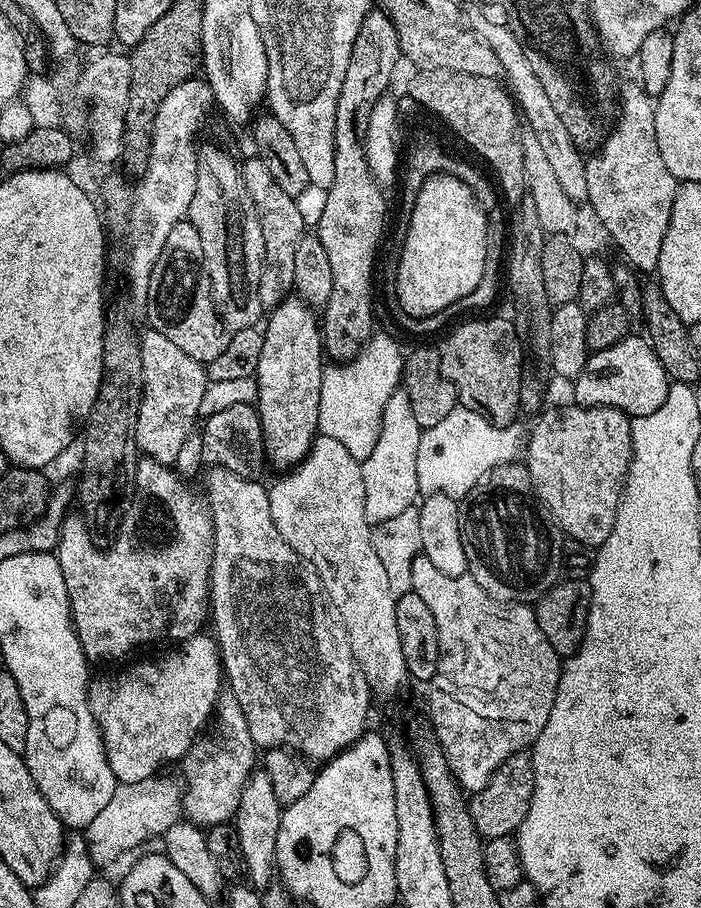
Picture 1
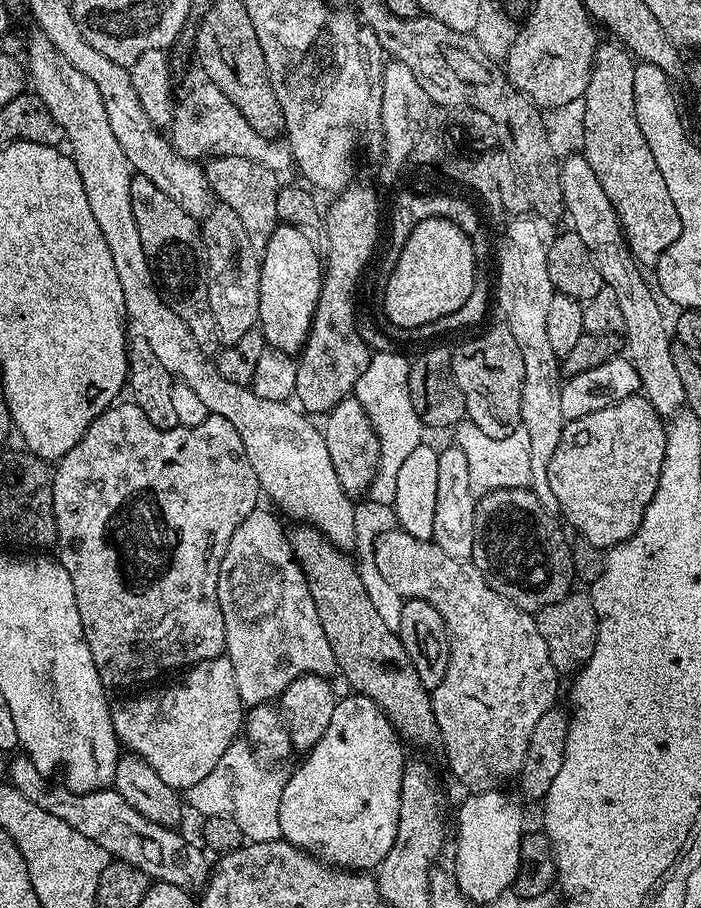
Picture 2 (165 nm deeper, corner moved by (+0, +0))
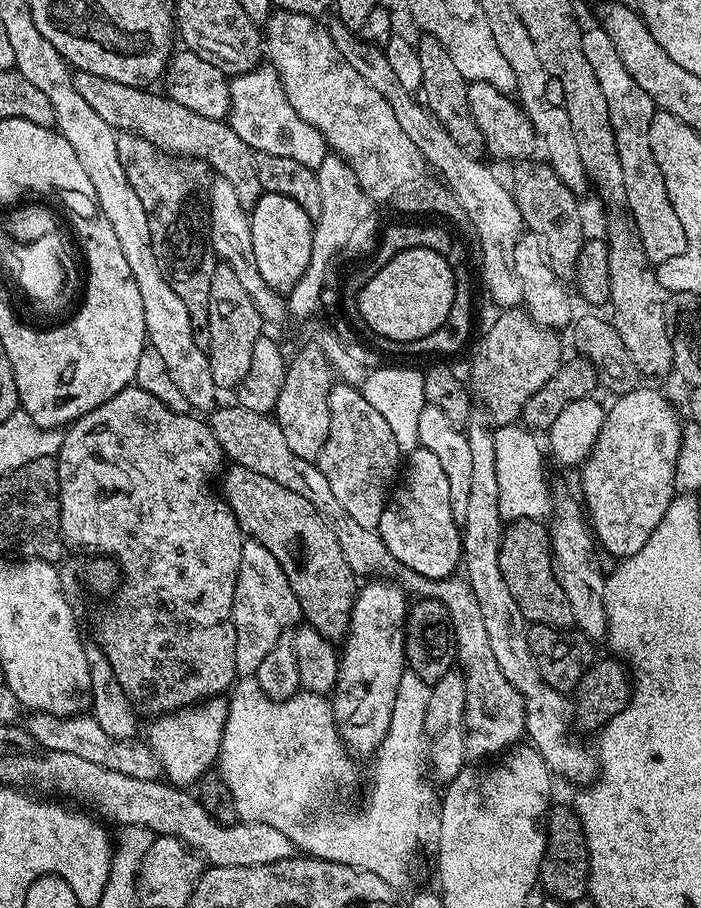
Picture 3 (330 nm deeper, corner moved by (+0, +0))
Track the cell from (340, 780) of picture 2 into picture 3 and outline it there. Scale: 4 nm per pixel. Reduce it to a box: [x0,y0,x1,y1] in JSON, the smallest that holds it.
[330,578,410,758]

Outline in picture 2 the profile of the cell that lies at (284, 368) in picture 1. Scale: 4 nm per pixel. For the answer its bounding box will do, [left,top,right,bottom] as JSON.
[258,223,324,354]

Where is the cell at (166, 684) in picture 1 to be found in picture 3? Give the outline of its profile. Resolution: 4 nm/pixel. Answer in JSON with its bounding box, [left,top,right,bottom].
[146,696,228,786]

